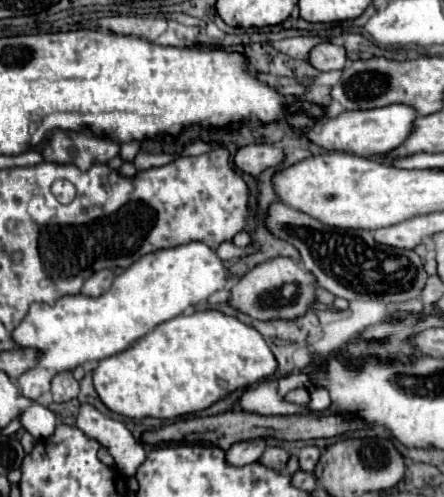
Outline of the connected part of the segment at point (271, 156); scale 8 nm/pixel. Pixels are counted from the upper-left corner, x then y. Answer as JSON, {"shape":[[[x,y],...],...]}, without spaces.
{"shape":[[[248,145],[242,147],[234,157],[238,169],[254,177],[270,167],[278,167],[280,163],[284,163],[284,159],[286,159],[284,149],[272,145]]]}

